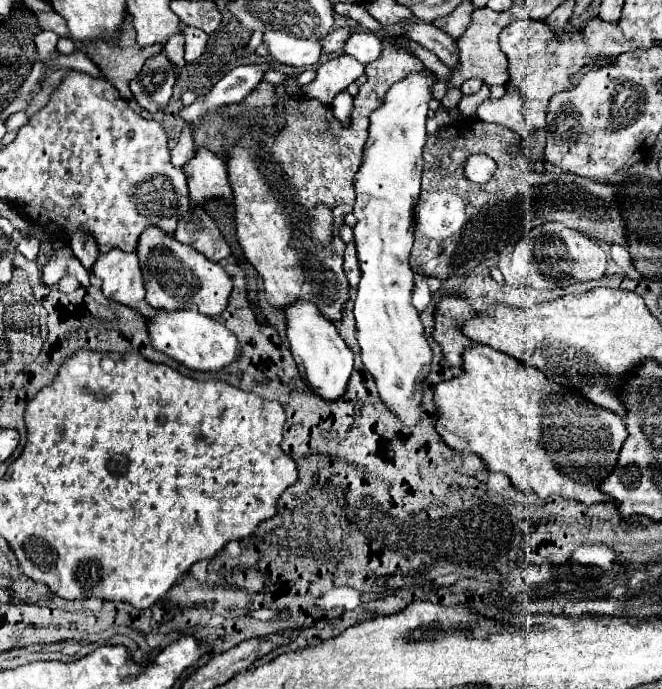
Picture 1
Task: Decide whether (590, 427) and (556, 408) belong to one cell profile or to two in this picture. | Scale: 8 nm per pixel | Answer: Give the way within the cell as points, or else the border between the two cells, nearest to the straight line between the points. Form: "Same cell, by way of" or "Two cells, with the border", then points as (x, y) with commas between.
Same cell, by way of (573, 418)

